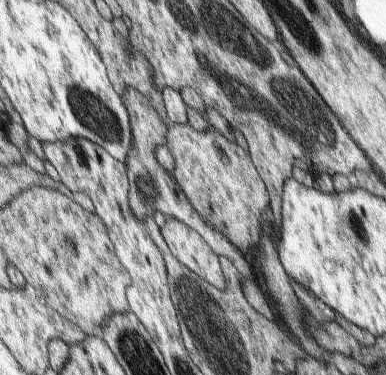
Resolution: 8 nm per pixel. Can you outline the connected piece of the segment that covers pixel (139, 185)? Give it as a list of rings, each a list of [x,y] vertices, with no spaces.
[[[129,87],[123,94],[124,103],[127,104],[130,112],[131,131],[134,134],[134,146],[131,148],[130,157],[127,158],[125,163],[129,179],[129,204],[132,213],[142,223],[145,223],[146,217],[153,217],[155,212],[162,213],[166,218],[172,217],[172,219],[182,221],[184,225],[188,225],[190,229],[197,231],[218,256],[228,258],[243,277],[256,282],[251,265],[243,257],[244,253],[232,245],[225,235],[222,235],[200,217],[200,214],[192,207],[192,204],[180,189],[173,174],[160,165],[159,157],[156,156],[156,147],[166,145],[168,133],[166,133],[166,125],[164,125],[162,117],[158,115],[158,111],[152,107],[150,100],[140,91]]]

